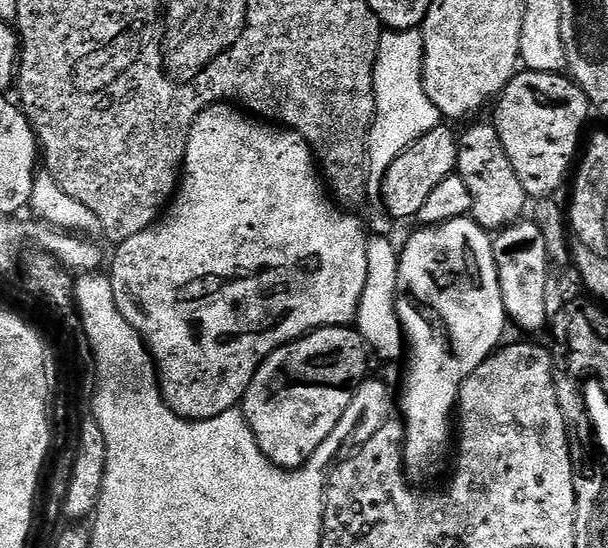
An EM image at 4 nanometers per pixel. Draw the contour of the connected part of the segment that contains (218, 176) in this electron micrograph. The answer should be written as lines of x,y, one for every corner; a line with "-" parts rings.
228,103
206,108
195,119
189,130
181,183
169,207
150,228
141,230
141,234
133,234
133,238
118,241
116,248
119,249
109,260
109,279
113,286
113,298
117,298
117,310
121,310
123,317
139,332
151,354
163,401
182,420
208,420
217,418
217,414
225,414
225,410
236,407
242,401
249,390
249,382
253,382
253,374
257,374
269,354
319,328
338,328
354,321
369,274
369,232
364,221
355,216
358,215
344,210
329,195
310,146
292,129
264,122

